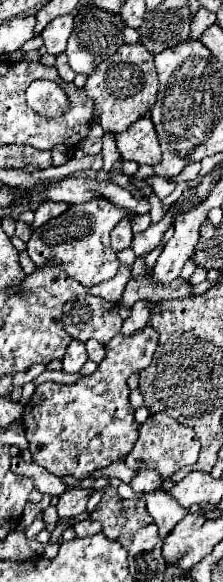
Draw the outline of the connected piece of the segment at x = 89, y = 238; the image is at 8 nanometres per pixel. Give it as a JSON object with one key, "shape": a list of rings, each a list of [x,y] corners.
{"shape":[[[96,197],[90,203],[70,205],[70,209],[64,215],[34,229],[28,241],[28,255],[36,263],[36,267],[44,267],[46,261],[62,265],[64,271],[72,279],[80,281],[84,287],[108,281],[116,275],[120,267],[120,261],[116,259],[116,253],[112,253],[110,247],[110,231],[126,215],[128,213],[124,209],[116,209],[110,201],[104,201],[100,197]]]}

